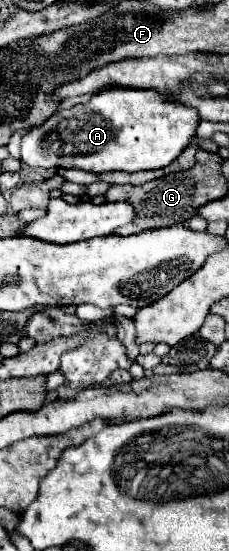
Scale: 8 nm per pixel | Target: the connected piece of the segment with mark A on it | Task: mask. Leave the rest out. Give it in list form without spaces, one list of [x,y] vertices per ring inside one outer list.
[[[108,89],[92,95],[88,103],[74,105],[70,111],[60,111],[52,115],[46,123],[32,129],[22,139],[22,161],[28,167],[44,169],[84,169],[92,173],[104,171],[142,171],[142,169],[162,169],[170,165],[190,143],[200,123],[200,115],[194,107],[186,107],[178,101],[168,101],[162,93],[154,89]]]

